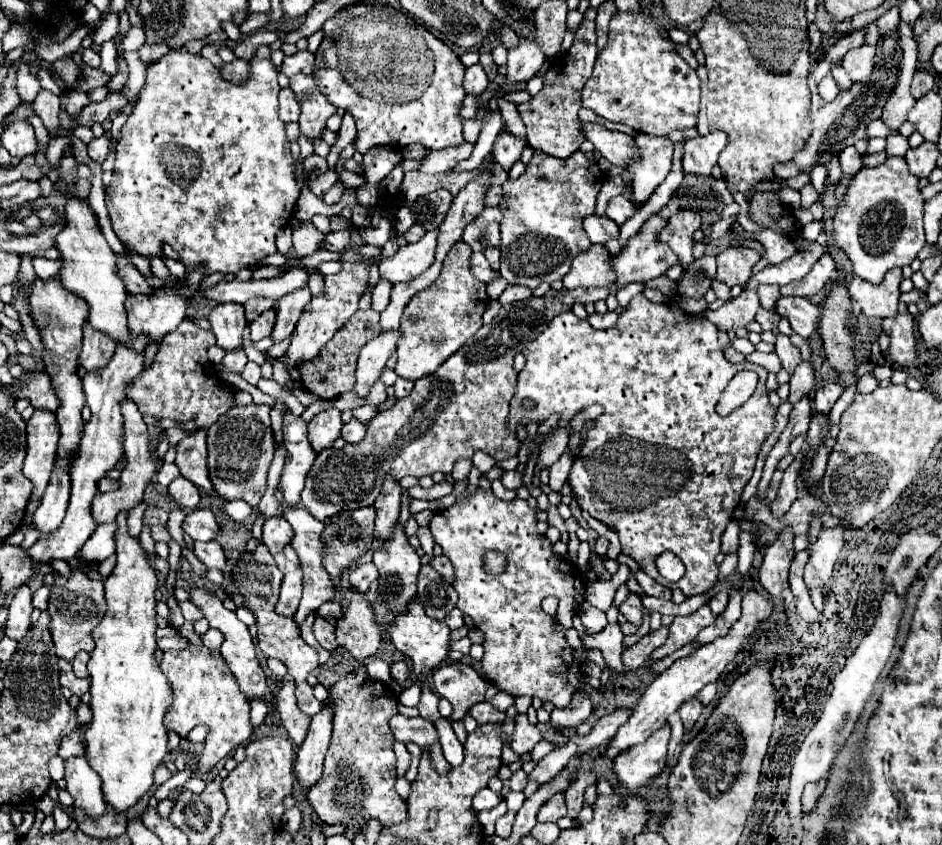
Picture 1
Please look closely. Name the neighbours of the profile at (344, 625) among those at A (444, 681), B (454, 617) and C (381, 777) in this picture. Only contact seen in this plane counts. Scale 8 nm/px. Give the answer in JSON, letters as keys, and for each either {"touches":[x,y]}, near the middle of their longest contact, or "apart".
{"A":"apart","B":"apart","C":{"touches":[355,679]}}

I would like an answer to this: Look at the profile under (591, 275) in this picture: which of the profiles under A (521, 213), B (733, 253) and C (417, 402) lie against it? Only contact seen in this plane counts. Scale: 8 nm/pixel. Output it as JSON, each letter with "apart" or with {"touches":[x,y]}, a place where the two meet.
{"A":{"touches":[573,258]},"B":"apart","C":{"touches":[586,287]}}

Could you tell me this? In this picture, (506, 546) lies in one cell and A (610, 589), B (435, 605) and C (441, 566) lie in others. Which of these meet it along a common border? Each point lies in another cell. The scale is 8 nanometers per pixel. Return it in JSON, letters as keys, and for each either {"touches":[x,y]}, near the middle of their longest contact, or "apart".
{"A":{"touches":[584,591]},"B":{"touches":[456,594]},"C":{"touches":[452,566]}}

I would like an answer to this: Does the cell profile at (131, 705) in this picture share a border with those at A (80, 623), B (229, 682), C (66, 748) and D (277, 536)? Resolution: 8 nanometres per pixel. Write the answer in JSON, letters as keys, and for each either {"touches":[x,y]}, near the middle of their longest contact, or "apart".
{"A":{"touches":[103,616]},"B":{"touches":[172,697]},"C":{"touches":[84,745]},"D":"apart"}

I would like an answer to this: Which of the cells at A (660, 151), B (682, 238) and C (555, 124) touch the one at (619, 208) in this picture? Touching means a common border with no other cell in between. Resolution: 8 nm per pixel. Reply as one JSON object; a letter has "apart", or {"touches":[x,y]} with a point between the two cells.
{"A":{"touches":[632,199]},"B":"apart","C":"apart"}

